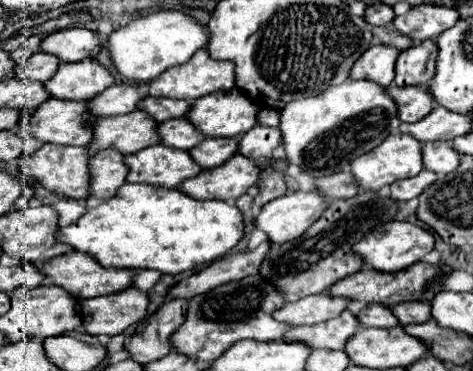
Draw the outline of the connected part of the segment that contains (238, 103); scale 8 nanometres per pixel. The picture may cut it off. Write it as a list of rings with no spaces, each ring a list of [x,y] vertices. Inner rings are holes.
[[[230,89],[192,101],[186,119],[204,137],[238,137],[258,123],[256,113],[258,107],[240,89]]]

